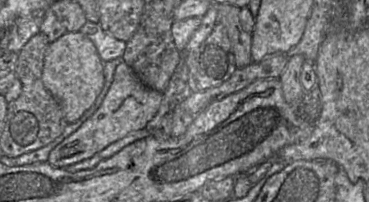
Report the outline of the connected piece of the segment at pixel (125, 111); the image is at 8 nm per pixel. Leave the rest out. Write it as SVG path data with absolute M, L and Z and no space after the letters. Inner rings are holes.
M124 61L115 70L113 81L95 113L70 136L51 150L47 162L58 168L89 159L108 145L143 129L156 115L163 94L144 85Z

